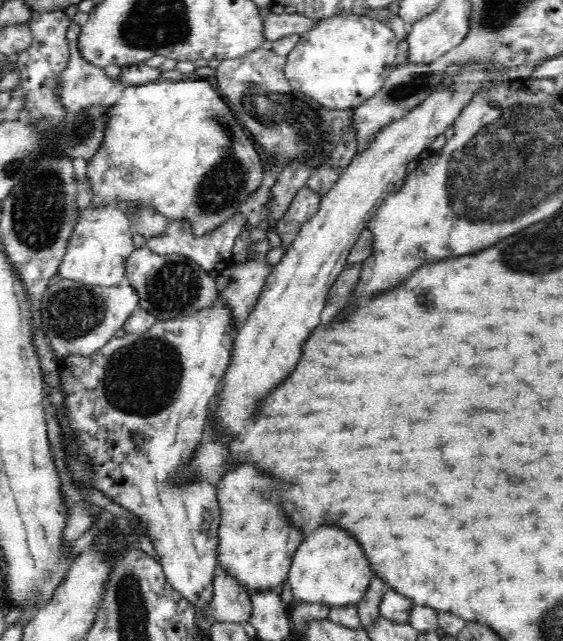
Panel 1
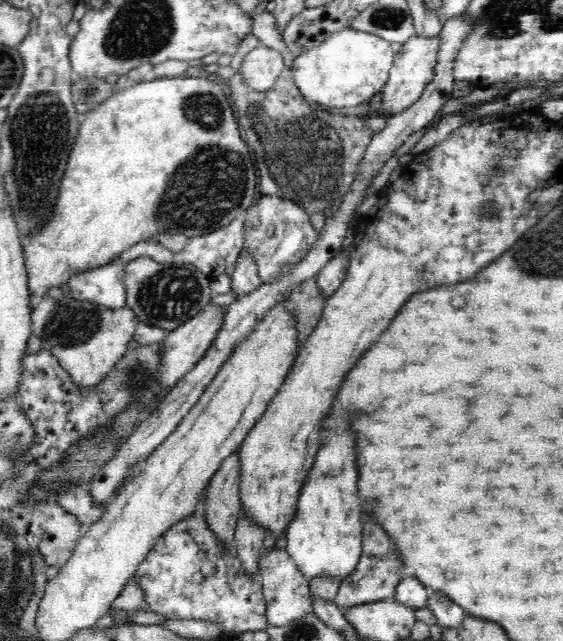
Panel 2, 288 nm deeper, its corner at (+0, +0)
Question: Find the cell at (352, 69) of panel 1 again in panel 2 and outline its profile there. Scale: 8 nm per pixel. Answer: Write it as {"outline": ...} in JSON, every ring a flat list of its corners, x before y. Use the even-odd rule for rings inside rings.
{"outline":[[342,30,332,34,332,38,318,48,296,58,290,78,294,78,302,98,334,108,356,108,368,104,376,94,382,94,390,80,394,60,396,54,392,52,392,44,384,42,382,38,374,34]]}

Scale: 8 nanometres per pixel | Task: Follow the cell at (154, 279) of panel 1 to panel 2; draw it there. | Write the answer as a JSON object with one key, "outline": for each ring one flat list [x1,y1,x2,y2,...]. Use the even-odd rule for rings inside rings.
{"outline":[[136,258,126,266,124,282,128,294,128,308,138,314,140,322,170,332,204,312,214,298,214,292,210,292,208,288,212,278,208,278,194,264,158,264,152,258]]}

